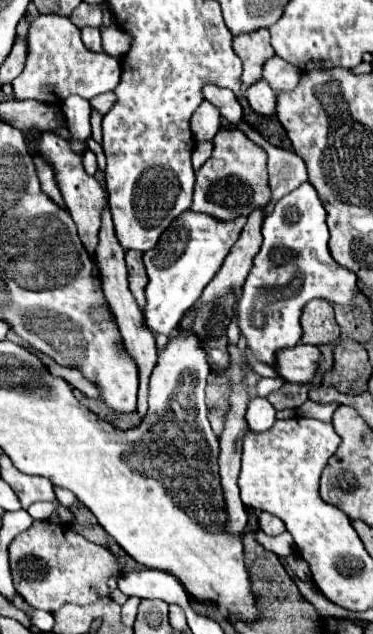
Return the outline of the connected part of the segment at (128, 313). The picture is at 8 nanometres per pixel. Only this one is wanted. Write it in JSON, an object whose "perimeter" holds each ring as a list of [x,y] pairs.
{"perimeter":[[[106,207],[104,215],[102,215],[102,227],[100,227],[100,243],[94,251],[94,261],[98,265],[98,273],[100,273],[100,279],[102,279],[102,291],[106,295],[106,301],[110,303],[110,311],[114,313],[116,317],[116,323],[118,323],[118,329],[122,333],[122,339],[124,339],[124,345],[126,345],[126,351],[132,355],[132,359],[136,361],[138,365],[138,371],[140,371],[140,389],[138,389],[138,415],[144,417],[146,415],[146,409],[148,409],[148,403],[146,403],[146,397],[148,397],[148,379],[152,375],[152,369],[156,367],[156,341],[154,341],[154,335],[144,327],[144,321],[142,321],[142,315],[140,315],[140,307],[136,305],[136,301],[132,299],[132,293],[128,289],[128,275],[126,275],[126,263],[124,263],[124,249],[120,247],[116,235],[114,235],[114,229],[112,229],[112,219],[110,219],[110,211]]]}

